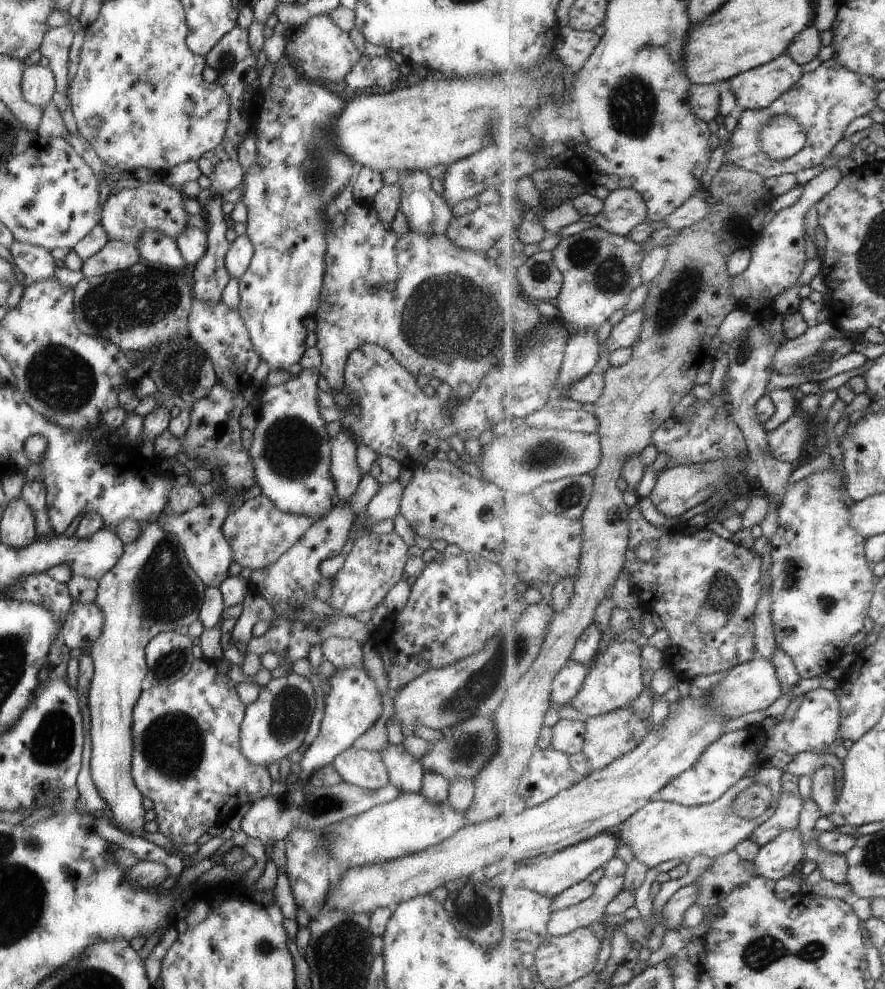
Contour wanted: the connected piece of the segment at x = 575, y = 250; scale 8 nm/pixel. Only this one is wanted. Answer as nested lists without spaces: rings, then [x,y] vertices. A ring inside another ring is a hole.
[[[594,223],[594,227],[565,237],[551,252],[554,256],[555,266],[559,267],[564,276],[561,294],[554,304],[559,309],[560,319],[574,328],[599,330],[605,324],[605,320],[609,320],[617,310],[625,312],[624,308],[627,306],[631,294],[644,282],[642,274],[639,272],[639,264],[644,259],[642,244],[609,232],[599,224]]]

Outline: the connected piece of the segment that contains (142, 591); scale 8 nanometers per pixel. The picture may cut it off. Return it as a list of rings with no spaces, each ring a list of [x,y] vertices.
[[[145,521],[139,523],[138,535],[135,540],[132,540],[129,544],[124,545],[121,556],[119,560],[98,579],[98,587],[96,590],[96,595],[93,602],[96,604],[96,607],[100,608],[102,612],[104,621],[102,622],[102,631],[100,635],[95,639],[95,642],[90,646],[87,650],[89,653],[92,663],[93,663],[93,674],[91,681],[89,683],[89,689],[87,693],[88,700],[88,710],[90,714],[90,740],[91,740],[91,751],[90,751],[90,776],[92,778],[92,782],[98,792],[100,798],[105,802],[106,808],[111,811],[113,815],[113,820],[115,823],[119,825],[122,829],[126,831],[133,832],[133,836],[141,837],[141,832],[143,830],[143,824],[145,821],[143,820],[143,806],[141,806],[141,793],[135,788],[135,783],[133,782],[131,773],[130,773],[130,758],[132,753],[132,740],[131,740],[131,713],[133,705],[135,701],[138,699],[141,690],[144,687],[144,676],[147,672],[146,660],[144,657],[144,648],[146,644],[161,631],[180,631],[182,626],[188,626],[195,619],[198,618],[198,614],[203,602],[203,595],[206,586],[199,580],[199,577],[193,572],[193,569],[189,566],[187,559],[184,555],[184,550],[180,547],[180,542],[176,539],[175,535],[168,534],[167,531],[164,531],[159,524],[159,521]]]

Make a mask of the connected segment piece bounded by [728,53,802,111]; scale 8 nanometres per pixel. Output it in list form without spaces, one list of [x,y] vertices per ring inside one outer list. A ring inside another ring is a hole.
[[[783,53],[770,63],[728,81],[740,106],[756,111],[770,107],[801,78],[801,65]]]

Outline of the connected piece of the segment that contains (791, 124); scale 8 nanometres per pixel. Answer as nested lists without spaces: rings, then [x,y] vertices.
[[[775,115],[760,128],[760,149],[774,161],[784,161],[801,152],[806,132],[801,123],[789,115]]]

